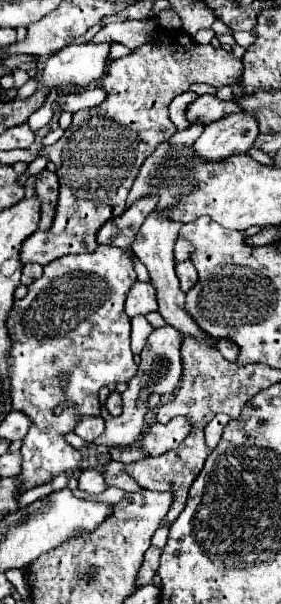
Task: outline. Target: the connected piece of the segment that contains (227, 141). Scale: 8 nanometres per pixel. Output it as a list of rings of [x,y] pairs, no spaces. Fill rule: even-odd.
[[[237,112],[205,126],[203,136],[193,144],[193,148],[205,160],[225,160],[233,154],[245,154],[257,136],[257,116]]]

